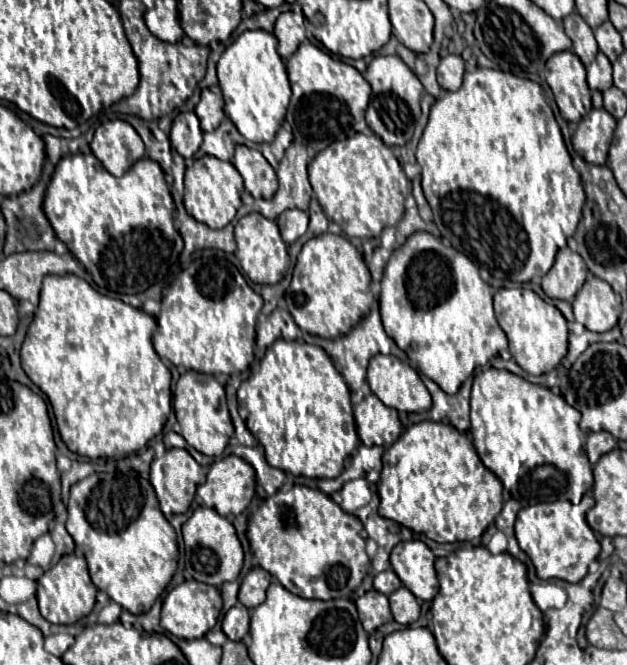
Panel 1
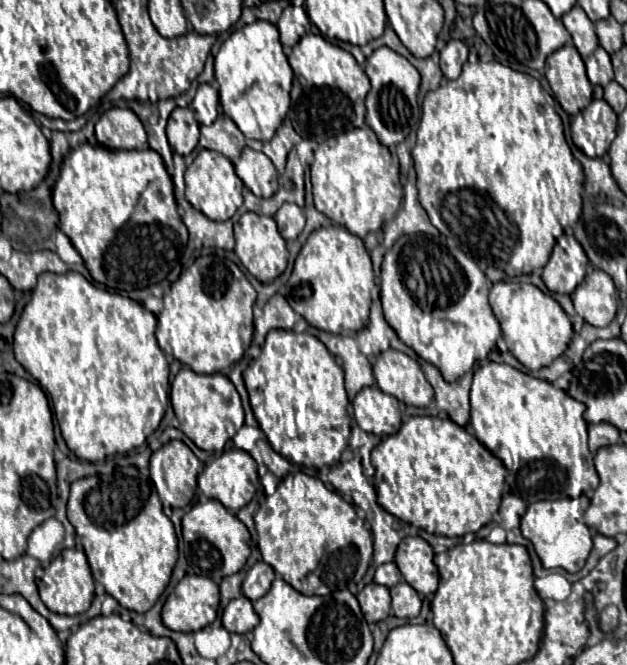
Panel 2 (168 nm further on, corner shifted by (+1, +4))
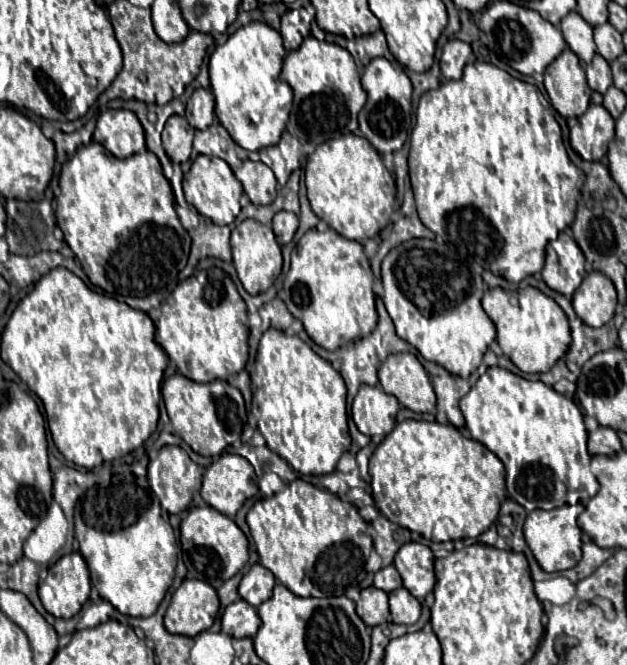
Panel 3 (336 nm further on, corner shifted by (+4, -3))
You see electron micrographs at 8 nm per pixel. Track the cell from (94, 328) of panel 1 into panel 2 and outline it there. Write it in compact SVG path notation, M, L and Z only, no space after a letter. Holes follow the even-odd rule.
M80 272L40 274L32 298L16 324L14 356L52 398L62 438L80 460L98 462L112 454L124 454L142 446L160 426L170 382L168 362L156 342L154 330L156 316L150 310L130 298L96 288Z

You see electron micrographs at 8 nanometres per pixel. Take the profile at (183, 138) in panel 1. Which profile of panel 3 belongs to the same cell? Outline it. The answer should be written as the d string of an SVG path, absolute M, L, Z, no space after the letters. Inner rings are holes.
M171 115L163 129L163 147L173 163L183 163L191 155L195 129L181 115Z

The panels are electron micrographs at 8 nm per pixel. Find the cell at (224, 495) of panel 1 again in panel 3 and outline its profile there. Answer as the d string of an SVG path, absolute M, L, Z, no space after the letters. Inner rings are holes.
M223 453L205 471L200 495L213 509L233 519L237 509L257 491L257 475L251 463L241 455Z

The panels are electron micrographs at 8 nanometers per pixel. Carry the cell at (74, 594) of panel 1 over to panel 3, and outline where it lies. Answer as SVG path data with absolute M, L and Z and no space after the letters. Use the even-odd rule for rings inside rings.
M73 551L49 567L49 575L39 587L39 599L53 617L71 619L89 599L89 591L87 563L79 551Z

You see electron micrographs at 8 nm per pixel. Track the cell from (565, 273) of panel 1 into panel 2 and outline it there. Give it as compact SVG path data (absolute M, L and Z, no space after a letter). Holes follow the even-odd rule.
M562 234L548 264L542 270L542 280L550 292L572 294L586 274L588 258L572 234Z

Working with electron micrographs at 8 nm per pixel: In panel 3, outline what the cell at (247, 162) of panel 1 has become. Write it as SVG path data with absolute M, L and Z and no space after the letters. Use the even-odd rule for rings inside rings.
M245 161L237 171L235 177L241 181L247 197L255 205L271 205L277 195L277 179L267 165L261 161Z

